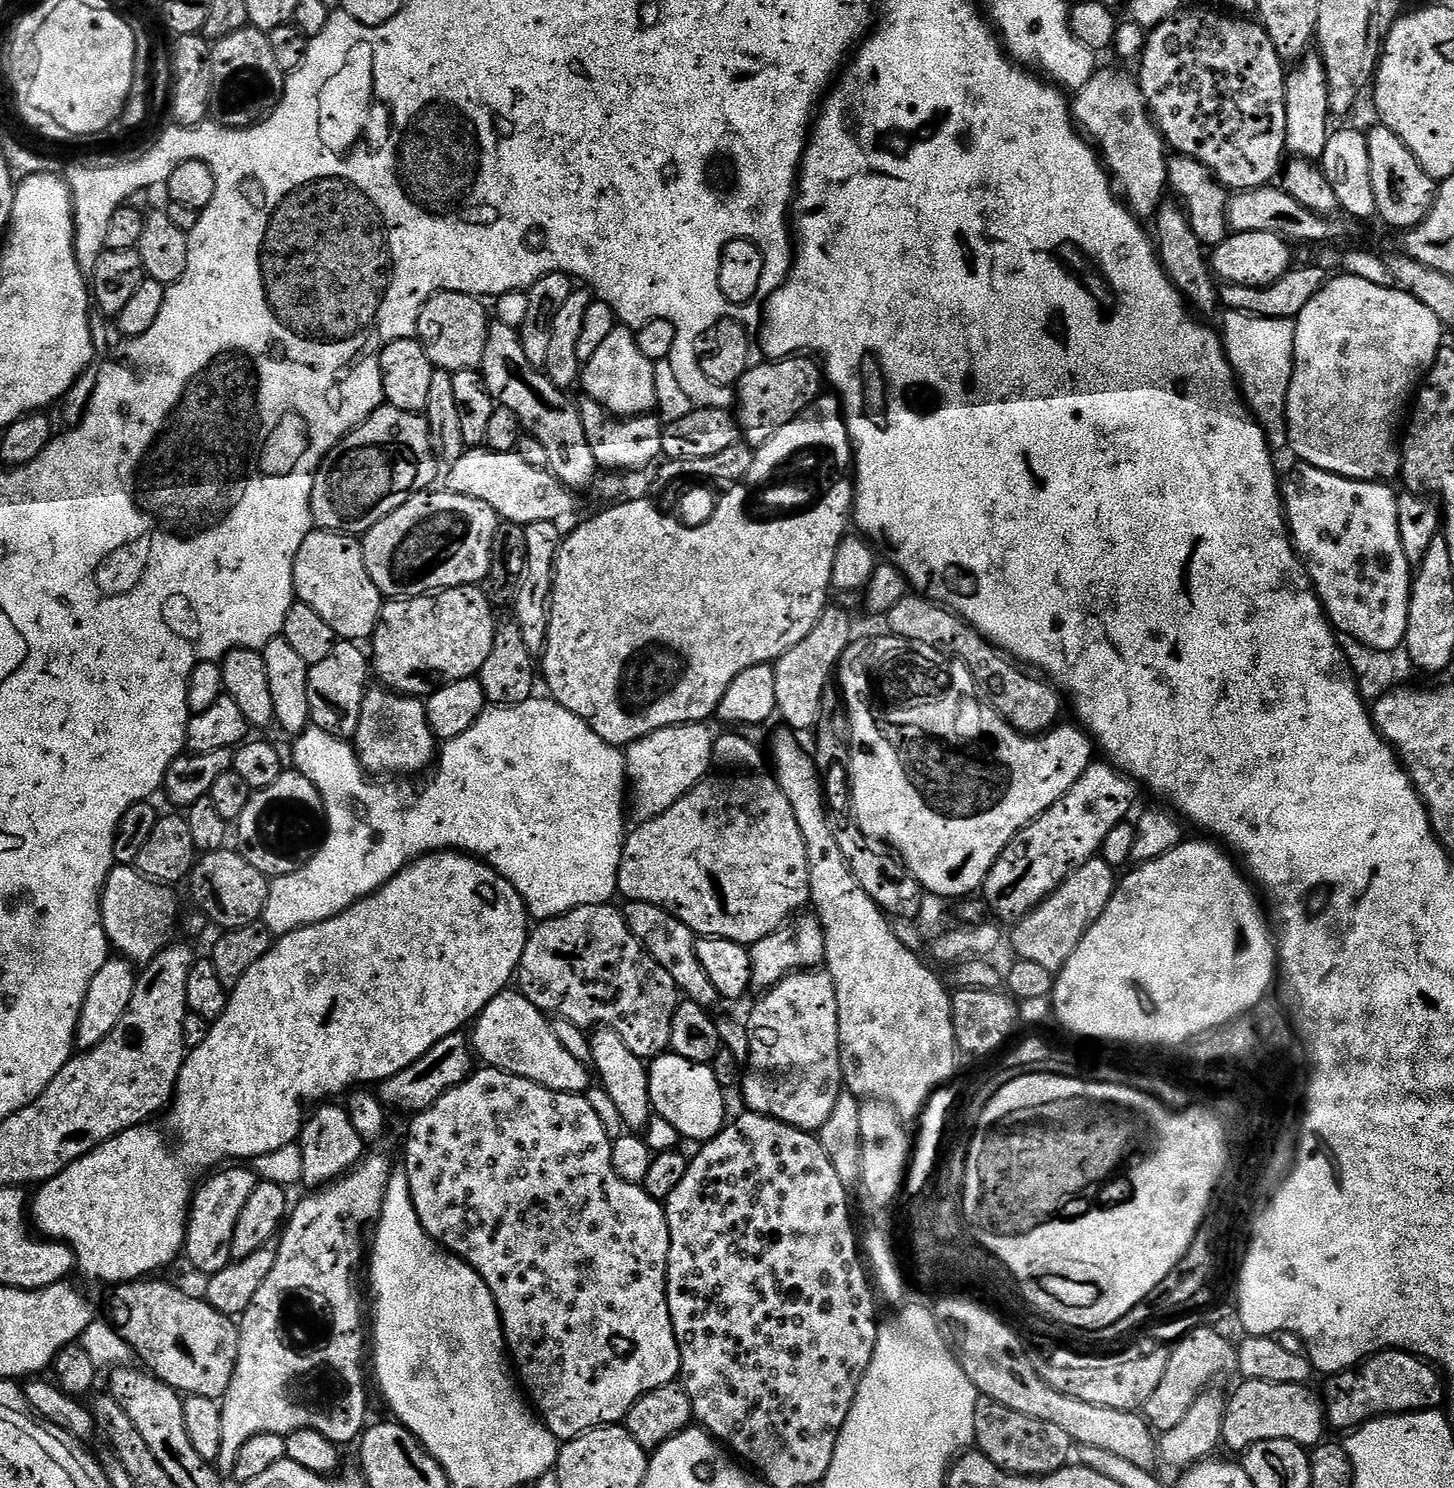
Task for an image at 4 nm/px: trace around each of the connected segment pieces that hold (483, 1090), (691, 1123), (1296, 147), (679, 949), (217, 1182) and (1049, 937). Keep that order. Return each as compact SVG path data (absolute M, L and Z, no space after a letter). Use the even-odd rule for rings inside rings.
M484 1066L481 1069L481 1072L480 1069L473 1071L458 1086L448 1089L442 1098L438 1098L438 1102L434 1102L434 1106L411 1117L402 1166L410 1178L414 1210L426 1234L430 1234L432 1240L441 1248L447 1248L452 1255L467 1260L482 1282L490 1286L490 1294L494 1294L494 1302L498 1306L506 1352L514 1365L515 1375L544 1425L556 1435L557 1440L567 1442L592 1428L620 1424L630 1406L634 1406L642 1394L671 1384L680 1375L680 1351L668 1305L670 1226L661 1201L650 1198L643 1186L622 1182L622 1178L614 1174L612 1139L606 1134L598 1114L594 1114L594 1106L590 1106L587 1095L555 1092L538 1082L530 1082L497 1068Z
M675 1054L657 1056L648 1064L648 1081L653 1113L666 1118L685 1141L707 1142L723 1130L726 1092L718 1084L711 1064L690 1062Z
M1309 54L1299 61L1287 73L1284 81L1284 97L1286 98L1286 149L1293 157L1309 162L1319 161L1326 150L1326 142L1330 135L1328 120L1328 83L1326 70L1319 55Z
M637 900L627 901L622 908L626 926L630 926L630 934L642 942L642 946L649 952L656 961L674 978L677 988L687 999L693 1000L698 1006L709 1010L715 1009L720 995L714 990L706 970L702 970L702 962L698 962L698 950L696 949L697 935L674 914L662 910L662 906L654 906L650 902L638 902Z
M228 1166L220 1171L212 1174L217 1176L209 1175L197 1187L188 1210L188 1229L182 1256L204 1278L218 1274L218 1270L226 1270L226 1266L233 1263L232 1252L228 1247L234 1238L234 1225L238 1223L238 1214L242 1214L250 1194L254 1194L254 1186L258 1183L255 1171L248 1166Z
M1103 858L1087 860L1074 874L1070 874L1043 902L1015 921L1012 948L1019 959L1038 962L1045 970L1058 974L1070 962L1070 954L1078 950L1078 942L1102 918L1110 898L1116 892L1117 869L1111 868Z

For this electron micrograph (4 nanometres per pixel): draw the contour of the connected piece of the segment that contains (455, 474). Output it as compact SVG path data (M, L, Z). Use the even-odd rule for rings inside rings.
M487 446L469 447L461 456L451 461L448 472L447 491L454 494L462 494L466 498L478 498L478 502L486 502L496 511L501 521L510 524L523 524L525 526L534 522L546 522L547 520L563 521L563 516L568 516L576 508L576 500L573 489L567 488L557 476L552 475L547 468L530 466L526 458L522 458L514 452L492 452Z

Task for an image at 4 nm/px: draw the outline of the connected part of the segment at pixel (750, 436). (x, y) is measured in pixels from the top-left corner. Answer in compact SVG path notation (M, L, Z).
M793 354L785 360L768 360L763 363L749 368L734 389L734 415L740 421L743 439L753 446L764 444L766 438L782 430L786 422L794 422L794 418L822 394L822 368L811 355Z

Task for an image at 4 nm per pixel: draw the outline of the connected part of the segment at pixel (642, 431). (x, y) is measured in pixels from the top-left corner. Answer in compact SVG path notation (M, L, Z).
M587 398L581 399L578 407L582 430L586 430L586 442L601 469L625 474L624 472L636 472L639 468L646 467L651 460L661 459L664 424L656 414L621 418L613 412L607 412L598 402Z

